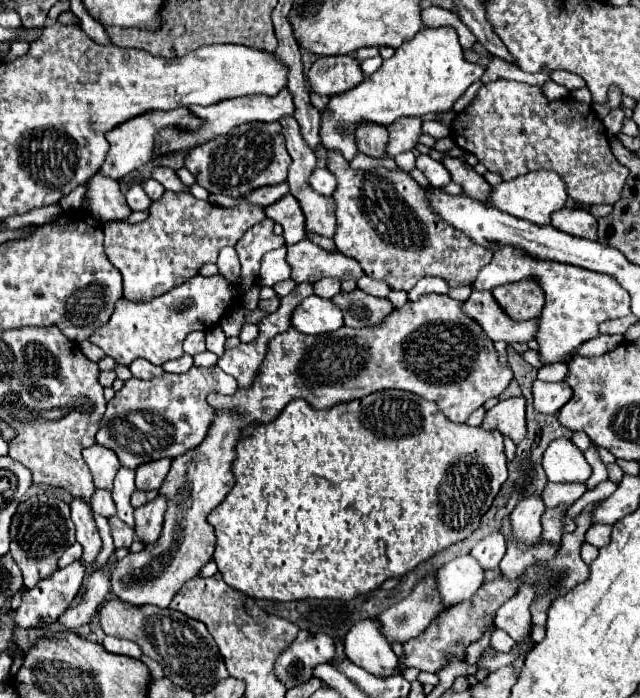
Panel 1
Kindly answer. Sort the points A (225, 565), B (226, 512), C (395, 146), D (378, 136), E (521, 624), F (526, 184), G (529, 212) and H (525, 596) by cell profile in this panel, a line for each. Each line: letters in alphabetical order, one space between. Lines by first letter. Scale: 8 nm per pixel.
A B
C
D
E H
F G

